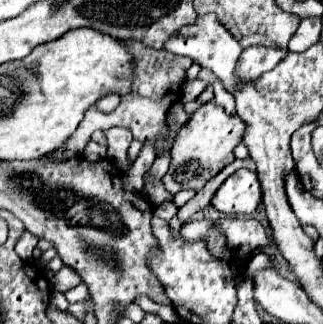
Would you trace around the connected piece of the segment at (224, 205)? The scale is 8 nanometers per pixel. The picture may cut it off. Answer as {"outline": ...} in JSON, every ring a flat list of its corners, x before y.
{"outline":[[241,168,221,184,211,200,211,206,227,216,243,216,255,212,259,202,261,186,257,180,257,172]]}

